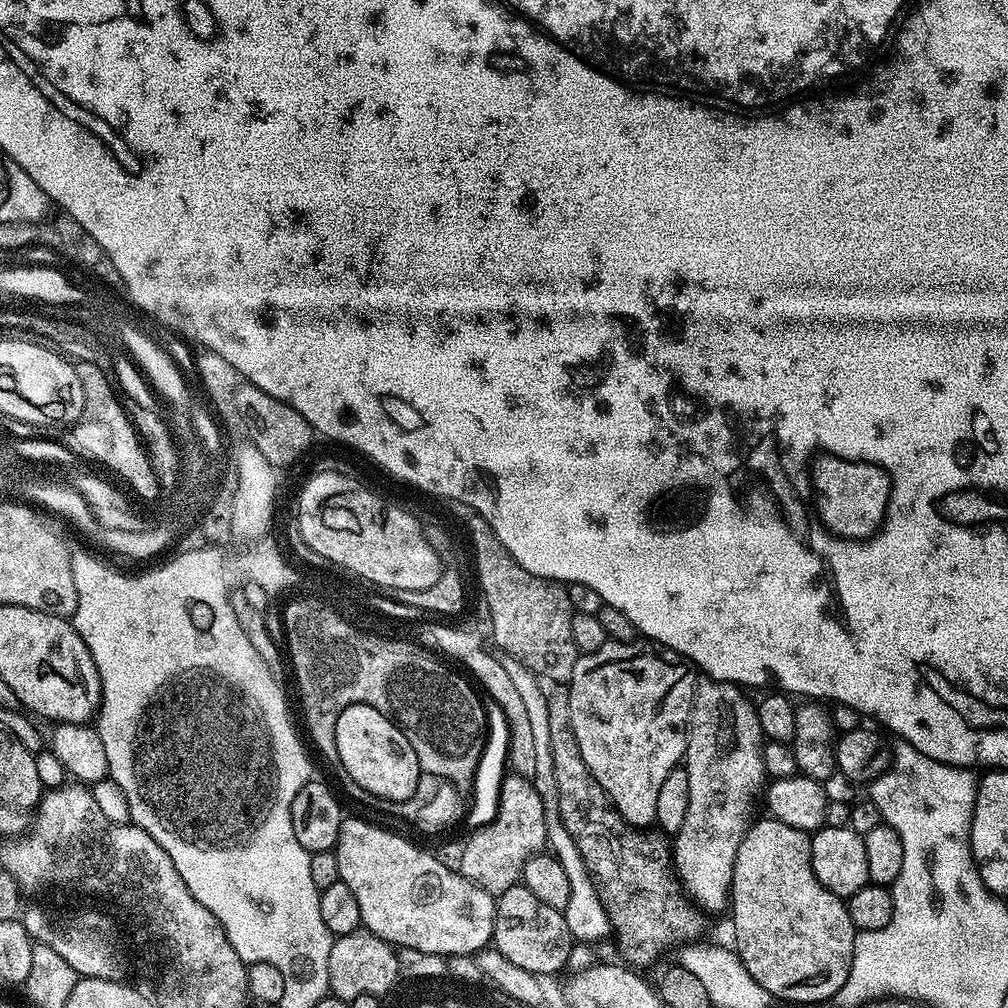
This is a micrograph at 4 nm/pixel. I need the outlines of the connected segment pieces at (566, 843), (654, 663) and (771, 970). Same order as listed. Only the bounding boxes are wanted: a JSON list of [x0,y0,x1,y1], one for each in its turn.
[[500,655,613,942],[567,638,698,830],[730,818,856,1004]]

